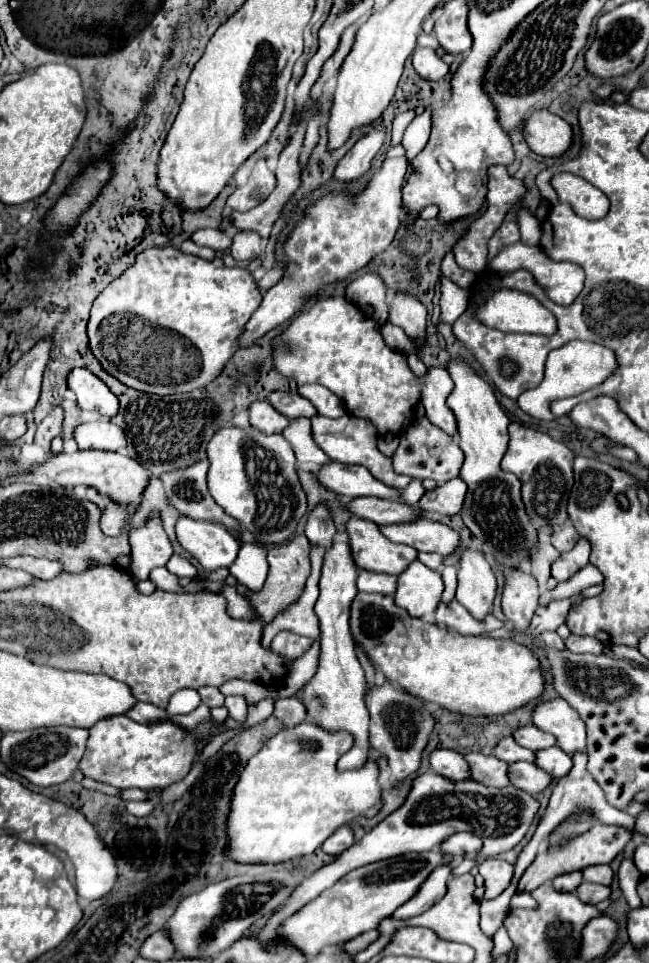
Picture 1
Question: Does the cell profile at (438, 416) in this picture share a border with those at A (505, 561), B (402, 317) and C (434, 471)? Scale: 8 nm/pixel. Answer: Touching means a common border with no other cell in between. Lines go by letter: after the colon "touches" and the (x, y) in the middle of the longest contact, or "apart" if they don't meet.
A: touches (448, 405)
B: apart
C: touches (440, 428)

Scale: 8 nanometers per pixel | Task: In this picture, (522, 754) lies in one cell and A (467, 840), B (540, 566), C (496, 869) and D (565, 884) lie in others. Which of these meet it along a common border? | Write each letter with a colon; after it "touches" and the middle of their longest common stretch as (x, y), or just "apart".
A: apart
B: apart
C: apart
D: apart

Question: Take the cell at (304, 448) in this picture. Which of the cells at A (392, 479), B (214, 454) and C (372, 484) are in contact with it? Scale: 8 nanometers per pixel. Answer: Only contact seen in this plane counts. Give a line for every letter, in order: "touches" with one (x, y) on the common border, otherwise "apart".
A: touches (316, 442)
B: touches (291, 448)
C: touches (320, 466)

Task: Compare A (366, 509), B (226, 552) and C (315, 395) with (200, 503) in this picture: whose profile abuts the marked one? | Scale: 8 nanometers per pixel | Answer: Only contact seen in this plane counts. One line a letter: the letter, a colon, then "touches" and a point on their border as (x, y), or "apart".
A: apart
B: touches (209, 521)
C: apart

